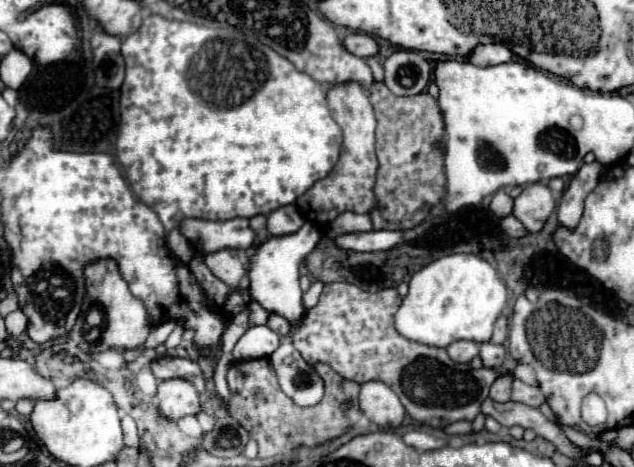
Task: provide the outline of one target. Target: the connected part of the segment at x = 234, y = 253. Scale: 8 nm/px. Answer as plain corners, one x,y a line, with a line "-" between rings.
217,250
205,256
205,264
219,280
223,280
231,288
237,288
241,278
245,276
245,254
241,250

